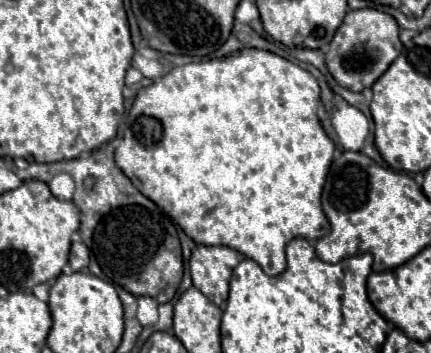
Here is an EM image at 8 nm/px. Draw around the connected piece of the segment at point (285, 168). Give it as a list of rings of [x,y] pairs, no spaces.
[[[242,48],[226,58],[214,58],[214,60],[206,60],[206,62],[190,62],[184,66],[176,66],[160,80],[138,90],[136,100],[126,116],[124,138],[116,150],[116,164],[120,166],[120,170],[124,170],[124,174],[130,178],[130,182],[144,196],[148,196],[154,204],[162,208],[174,225],[178,225],[188,234],[196,246],[228,246],[240,254],[244,254],[246,258],[258,262],[260,268],[268,276],[278,276],[286,268],[284,248],[292,238],[296,238],[296,236],[322,238],[330,232],[328,218],[324,216],[322,206],[320,206],[320,194],[322,194],[322,186],[324,186],[332,156],[334,156],[334,142],[326,136],[324,128],[320,126],[320,120],[316,116],[318,104],[320,104],[320,86],[318,86],[316,78],[308,70],[300,68],[298,64],[294,64],[278,54],[266,52],[266,50]]]

